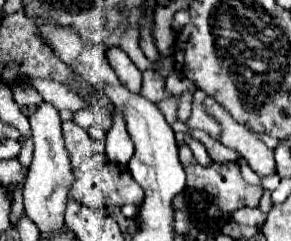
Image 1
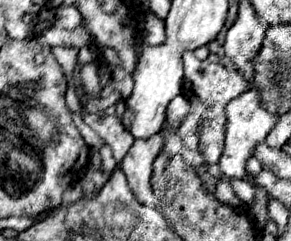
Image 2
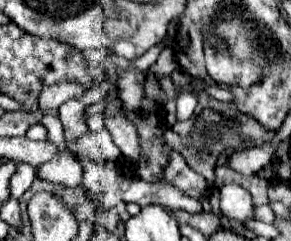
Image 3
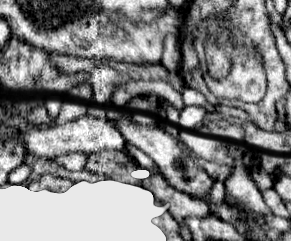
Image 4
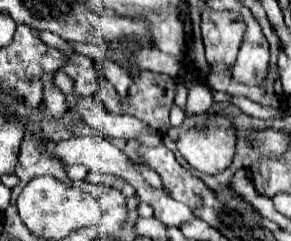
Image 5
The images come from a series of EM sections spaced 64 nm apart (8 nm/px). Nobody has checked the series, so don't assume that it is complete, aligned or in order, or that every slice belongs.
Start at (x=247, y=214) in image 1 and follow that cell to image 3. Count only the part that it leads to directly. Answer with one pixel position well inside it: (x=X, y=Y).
(x=265, y=214)

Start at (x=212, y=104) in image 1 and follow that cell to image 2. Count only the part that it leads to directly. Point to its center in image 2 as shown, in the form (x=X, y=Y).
(x=64, y=16)

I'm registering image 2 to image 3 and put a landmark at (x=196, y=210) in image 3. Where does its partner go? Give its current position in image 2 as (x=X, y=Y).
(x=145, y=16)

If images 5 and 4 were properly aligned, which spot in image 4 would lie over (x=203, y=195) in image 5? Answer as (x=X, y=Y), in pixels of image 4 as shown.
(x=205, y=184)

